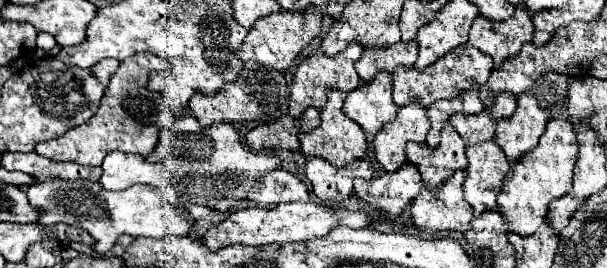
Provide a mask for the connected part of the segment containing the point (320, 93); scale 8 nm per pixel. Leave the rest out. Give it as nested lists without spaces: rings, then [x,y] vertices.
[[[350,43],[342,53],[328,57],[324,53],[314,53],[306,59],[302,59],[302,63],[298,65],[294,79],[292,79],[292,87],[290,87],[290,103],[288,103],[288,113],[292,117],[300,117],[302,111],[310,105],[314,105],[316,109],[322,109],[326,103],[326,91],[328,89],[340,89],[340,91],[352,91],[360,85],[360,77],[356,75],[356,61],[362,57],[364,47],[360,47],[360,43]]]

